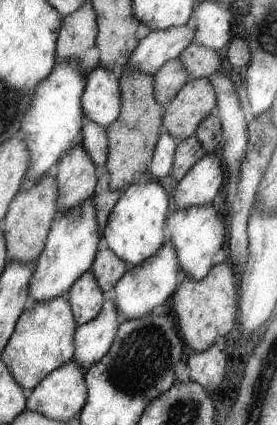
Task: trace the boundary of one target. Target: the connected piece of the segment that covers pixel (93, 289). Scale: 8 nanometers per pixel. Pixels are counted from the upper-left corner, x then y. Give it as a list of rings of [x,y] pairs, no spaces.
[[[87,272],[74,282],[74,286],[66,294],[66,298],[72,306],[77,324],[85,325],[102,312],[106,294],[98,285],[97,276]]]

